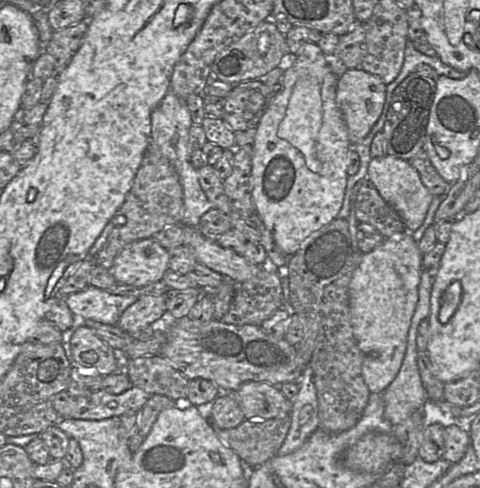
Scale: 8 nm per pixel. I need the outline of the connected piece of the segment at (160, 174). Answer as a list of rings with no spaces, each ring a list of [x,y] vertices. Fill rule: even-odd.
[[[150,142],[134,178],[132,188],[117,212],[125,215],[127,221],[124,225],[117,225],[112,229],[106,242],[96,255],[97,265],[110,269],[117,254],[128,244],[153,237],[157,232],[180,223],[183,205],[183,188],[174,166],[161,153],[159,147]]]

